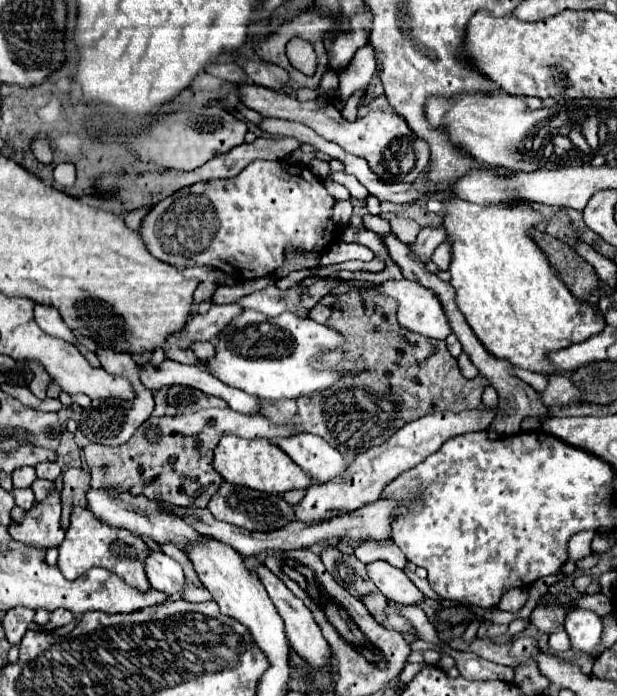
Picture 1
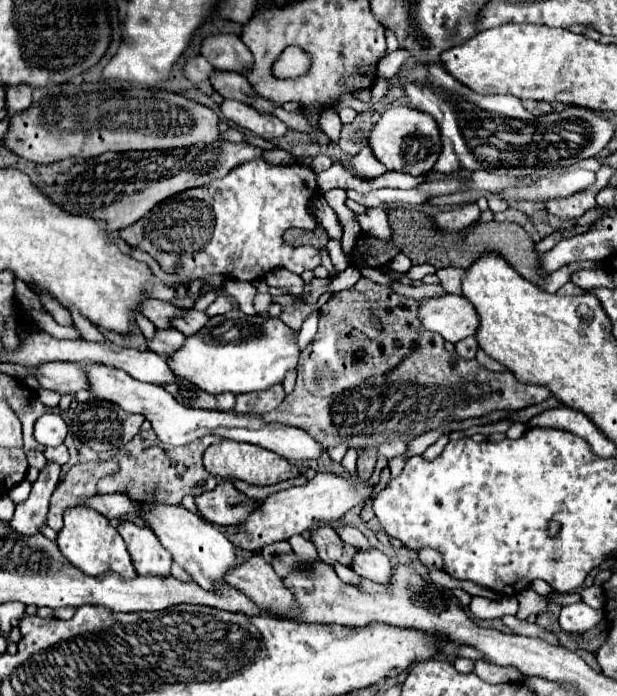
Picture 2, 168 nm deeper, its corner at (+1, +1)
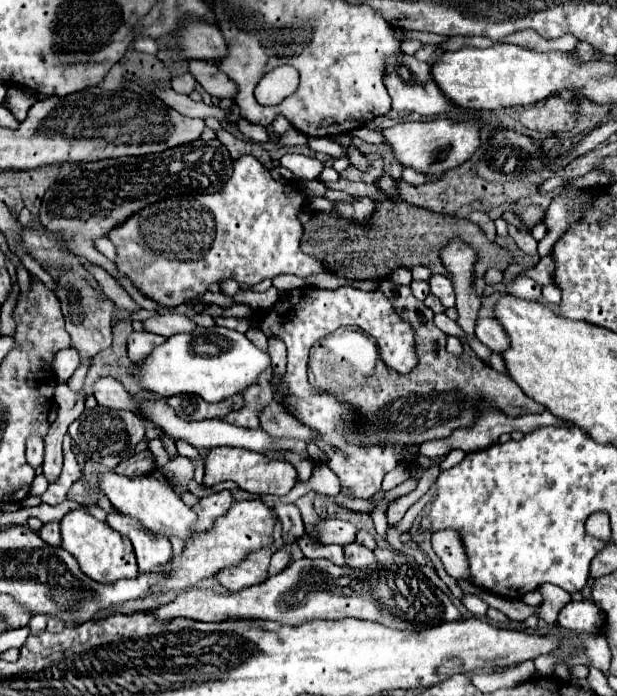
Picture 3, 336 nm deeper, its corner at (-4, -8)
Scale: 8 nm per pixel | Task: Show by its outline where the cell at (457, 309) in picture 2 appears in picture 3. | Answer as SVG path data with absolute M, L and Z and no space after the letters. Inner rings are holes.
M479 317L477 319L475 335L481 343L485 343L495 353L501 353L503 349L507 349L507 335L503 333L503 327L491 317L485 317L485 319Z

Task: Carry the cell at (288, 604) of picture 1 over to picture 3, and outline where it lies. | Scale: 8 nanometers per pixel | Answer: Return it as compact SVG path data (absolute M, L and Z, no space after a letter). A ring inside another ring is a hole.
M279 523L279 529L275 529L275 545L271 549L263 549L263 553L251 553L251 557L247 557L247 561L243 561L243 565L237 565L231 569L221 569L221 573L217 573L221 585L227 591L239 591L243 587L251 587L251 585L259 585L263 581L267 581L269 557L279 545L281 545L281 523Z

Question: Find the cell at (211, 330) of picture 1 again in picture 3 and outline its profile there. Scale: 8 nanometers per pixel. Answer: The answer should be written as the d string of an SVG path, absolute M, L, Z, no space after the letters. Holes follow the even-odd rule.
M161 313L161 315L155 315L147 321L143 321L145 329L149 333L157 333L157 335L163 335L163 337L171 337L171 335L177 335L177 333L193 333L197 323L187 317L187 315L177 315L177 313Z

